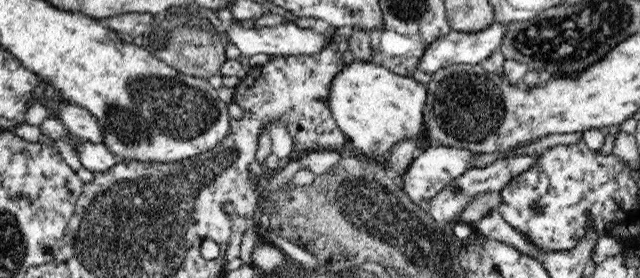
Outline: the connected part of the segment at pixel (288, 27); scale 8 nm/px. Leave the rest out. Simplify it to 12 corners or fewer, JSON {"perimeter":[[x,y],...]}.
{"perimeter":[[233,21],[226,37],[248,58],[321,53],[337,34],[294,22],[246,29]]}

